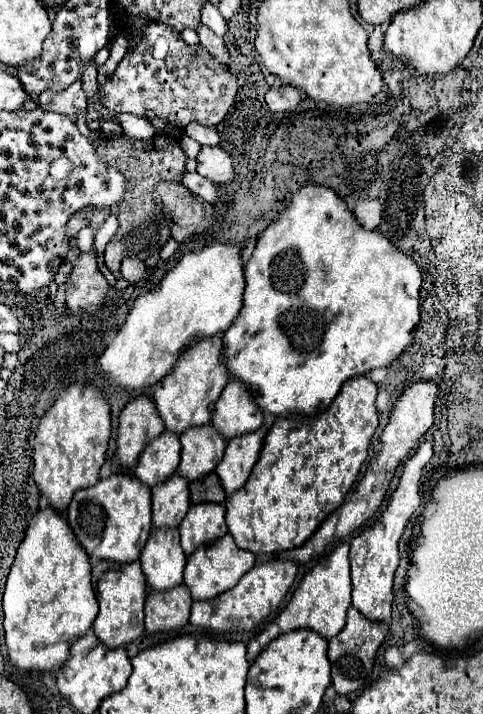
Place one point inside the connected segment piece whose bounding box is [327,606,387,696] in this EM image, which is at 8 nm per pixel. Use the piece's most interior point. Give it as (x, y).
(352, 653)

